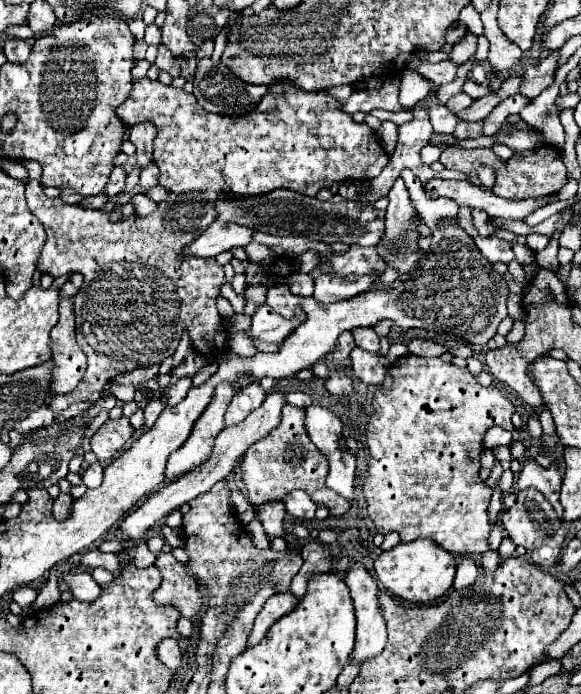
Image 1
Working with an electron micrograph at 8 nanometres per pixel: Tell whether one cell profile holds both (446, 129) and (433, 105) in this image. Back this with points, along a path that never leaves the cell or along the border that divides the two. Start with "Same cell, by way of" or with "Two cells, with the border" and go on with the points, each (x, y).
Same cell, by way of (435, 118)

